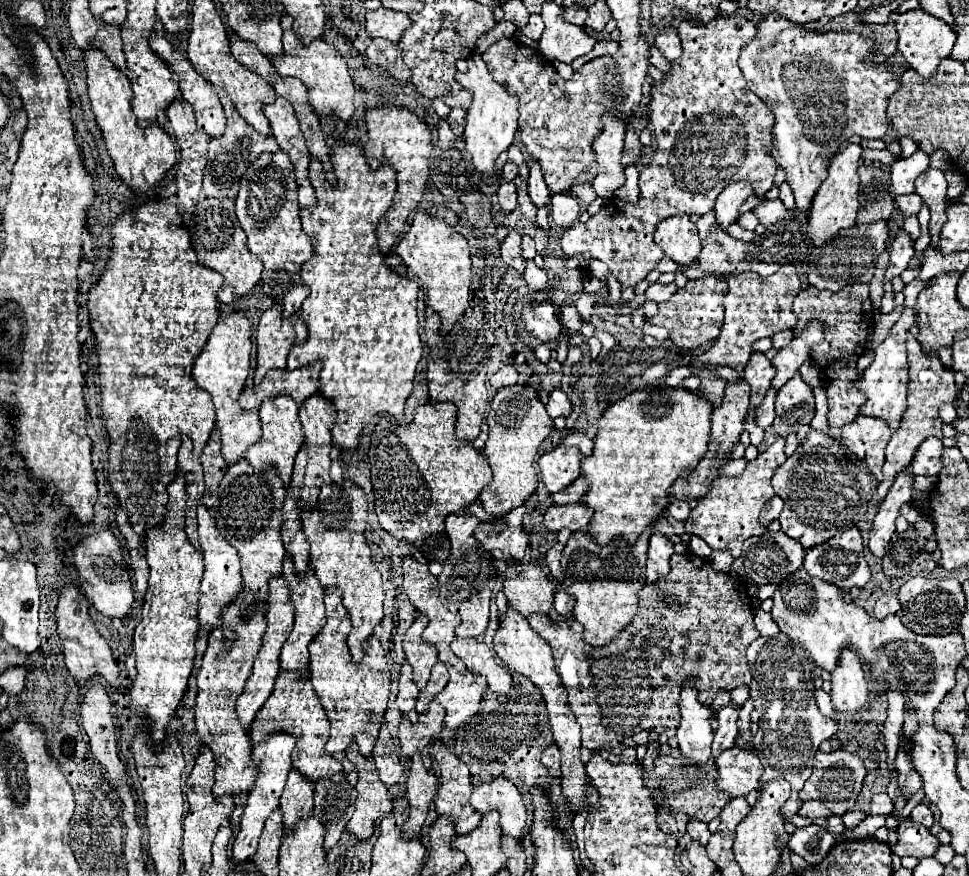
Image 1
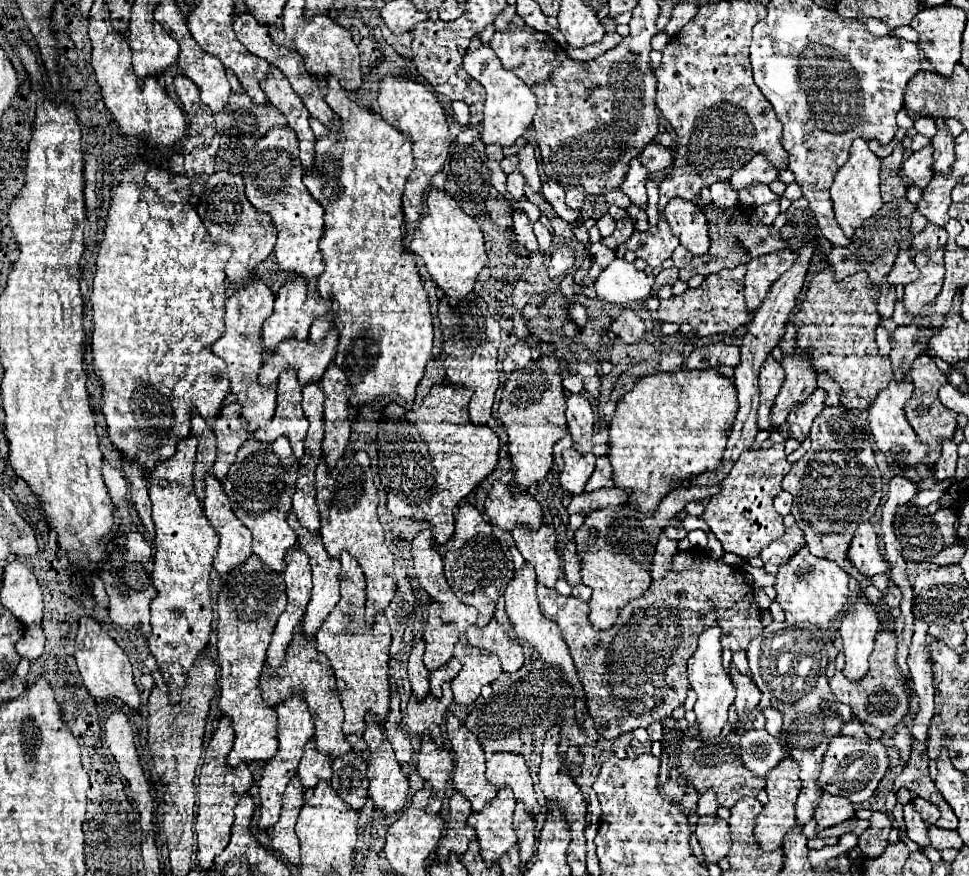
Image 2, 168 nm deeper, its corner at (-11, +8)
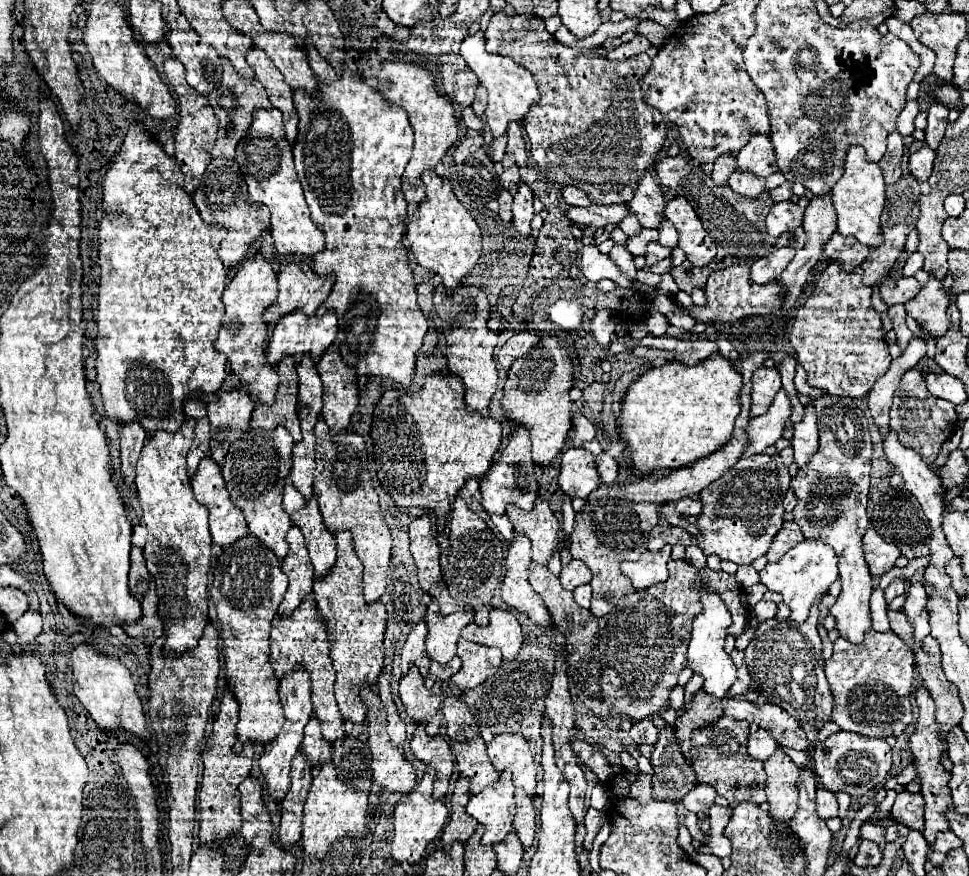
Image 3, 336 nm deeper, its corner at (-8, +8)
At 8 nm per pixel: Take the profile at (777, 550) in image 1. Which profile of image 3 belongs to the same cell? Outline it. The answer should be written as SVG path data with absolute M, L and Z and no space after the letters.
M785 522L781 526L781 530L777 532L777 536L773 538L773 542L771 542L771 548L767 552L767 560L777 562L789 548L793 548L795 544L799 544L803 540L805 538L801 534L801 528L795 522Z

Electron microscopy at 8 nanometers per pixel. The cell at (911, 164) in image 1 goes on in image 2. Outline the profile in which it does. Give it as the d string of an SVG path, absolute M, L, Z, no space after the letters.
M932 144L924 146L918 152L912 152L910 158L904 160L902 164L902 176L906 178L908 184L926 188L928 182L932 180Z

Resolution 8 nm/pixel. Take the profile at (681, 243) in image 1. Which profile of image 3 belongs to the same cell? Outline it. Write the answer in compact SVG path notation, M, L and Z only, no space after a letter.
M675 196L667 202L665 216L677 228L679 248L683 248L687 260L693 266L707 266L715 258L717 246L697 218L693 206L683 196Z

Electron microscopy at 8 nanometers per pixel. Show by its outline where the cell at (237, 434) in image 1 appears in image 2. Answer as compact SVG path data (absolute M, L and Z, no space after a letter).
M250 282L240 288L234 296L226 300L226 332L212 344L212 352L220 356L228 366L230 390L236 396L236 402L242 406L240 422L254 432L260 426L266 426L276 410L276 390L262 388L258 384L258 370L262 366L262 344L260 344L260 330L264 320L272 314L274 294L262 282Z

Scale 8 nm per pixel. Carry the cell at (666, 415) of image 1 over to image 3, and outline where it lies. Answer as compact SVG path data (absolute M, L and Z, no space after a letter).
M719 352L695 366L671 360L669 364L651 368L631 384L621 410L621 436L631 448L635 470L645 476L663 476L725 446L733 434L733 422L741 412L739 394L741 374Z

